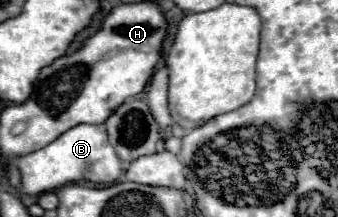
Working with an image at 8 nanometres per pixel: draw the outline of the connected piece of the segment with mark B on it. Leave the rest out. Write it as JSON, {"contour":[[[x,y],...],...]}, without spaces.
{"contour":[[[75,125],[57,137],[47,147],[19,157],[19,171],[23,177],[23,191],[27,195],[41,195],[55,191],[67,183],[91,181],[91,183],[115,183],[121,175],[121,159],[113,145],[109,145],[107,133],[99,125]]]}

